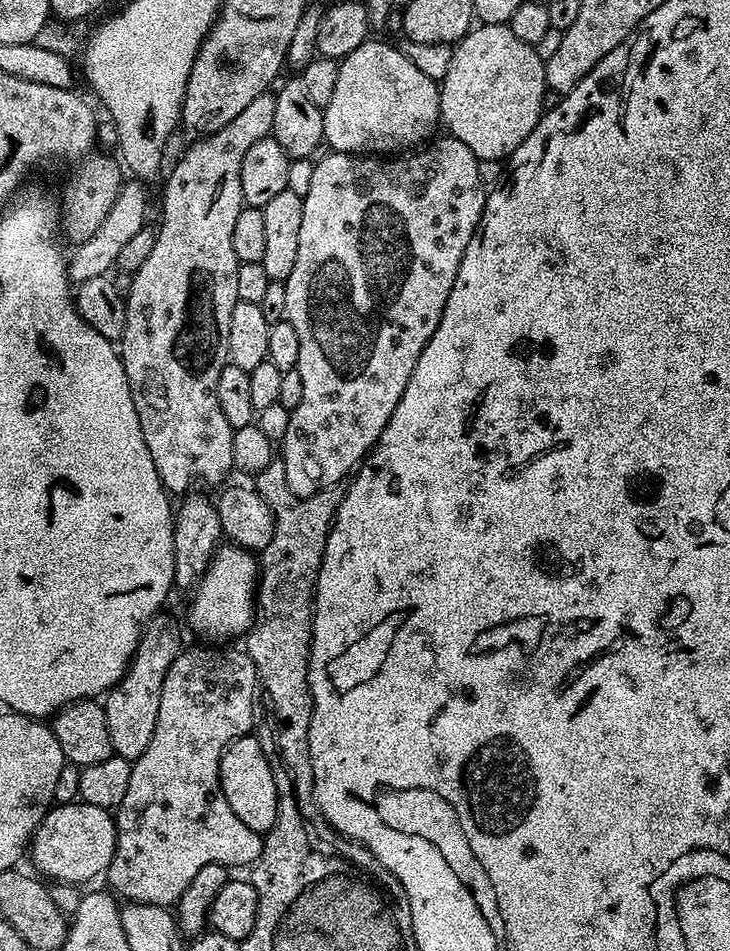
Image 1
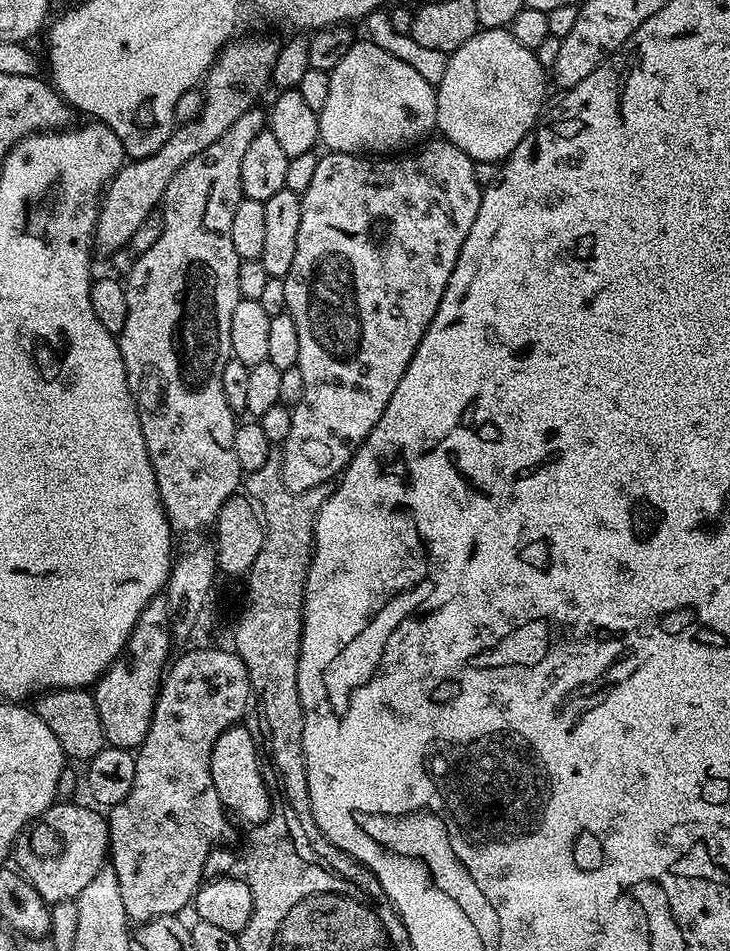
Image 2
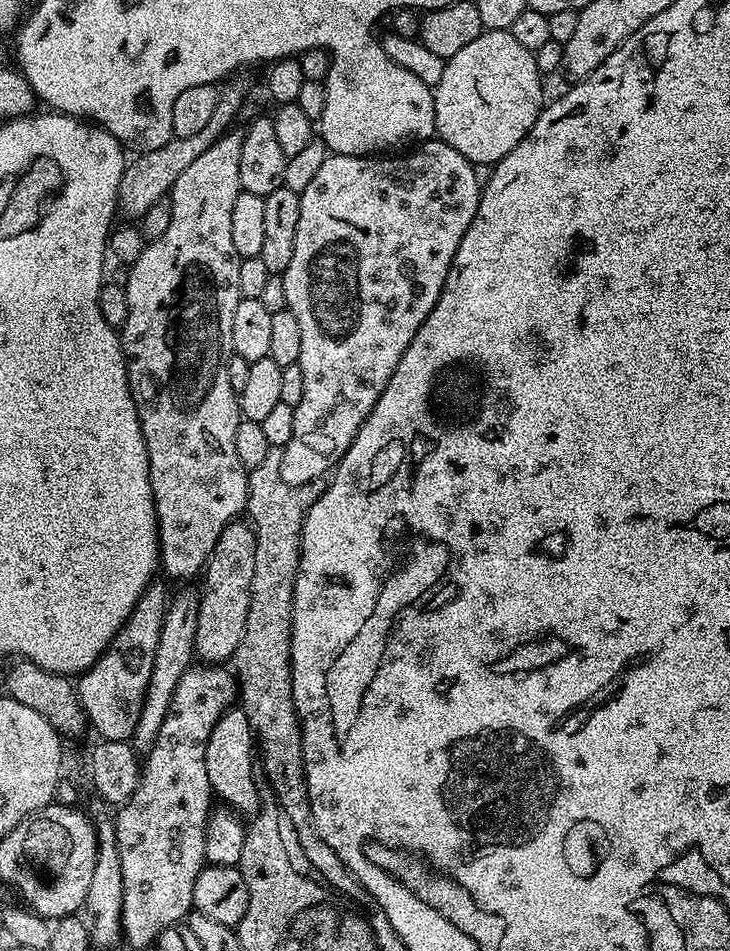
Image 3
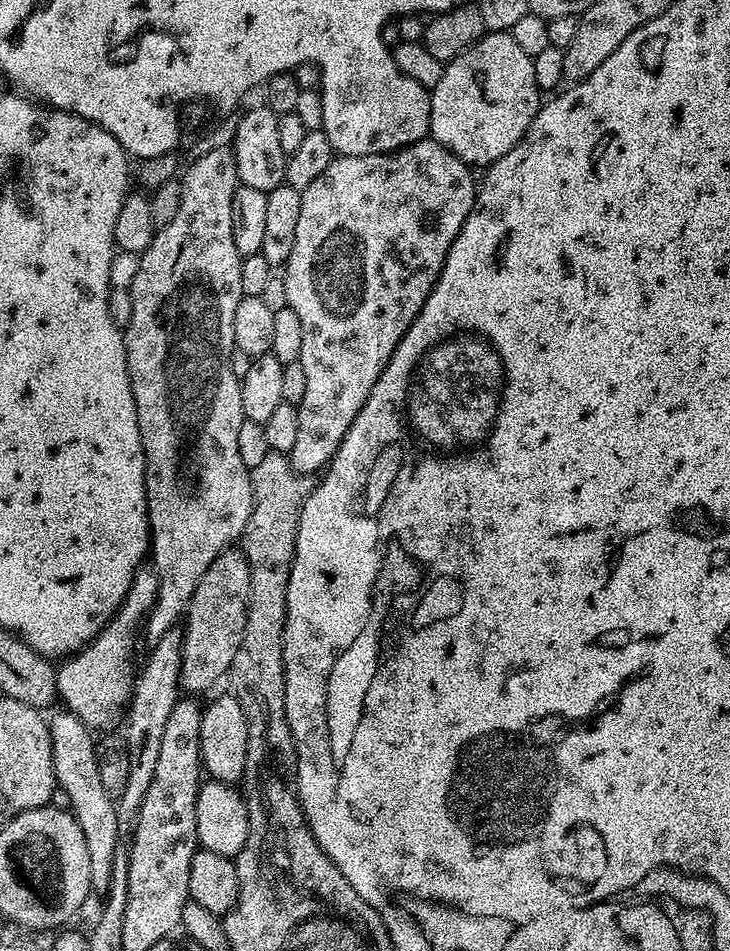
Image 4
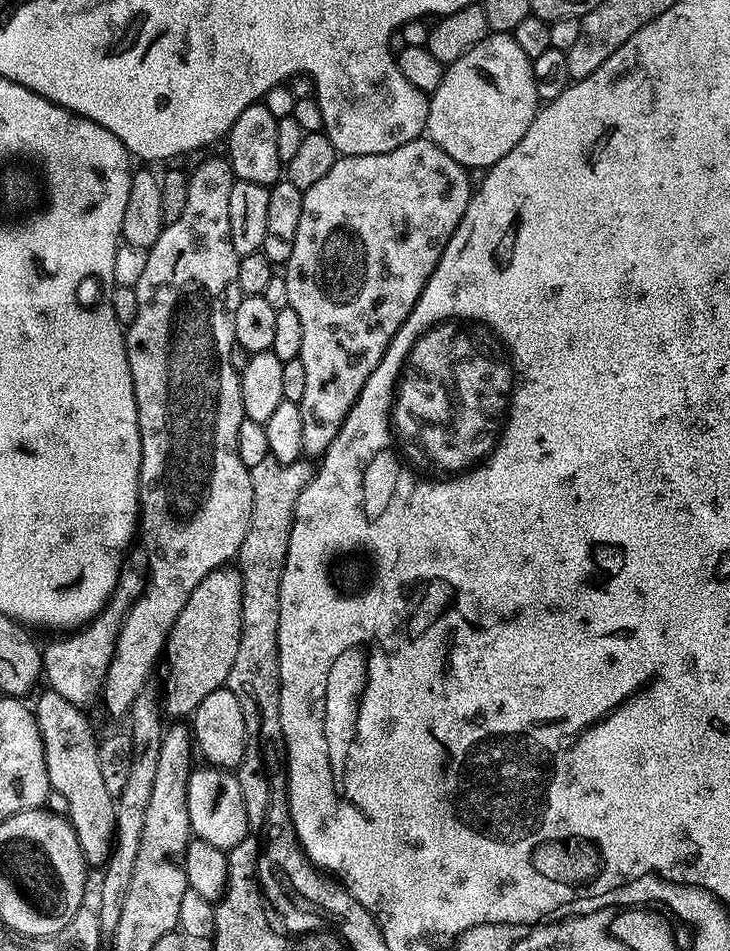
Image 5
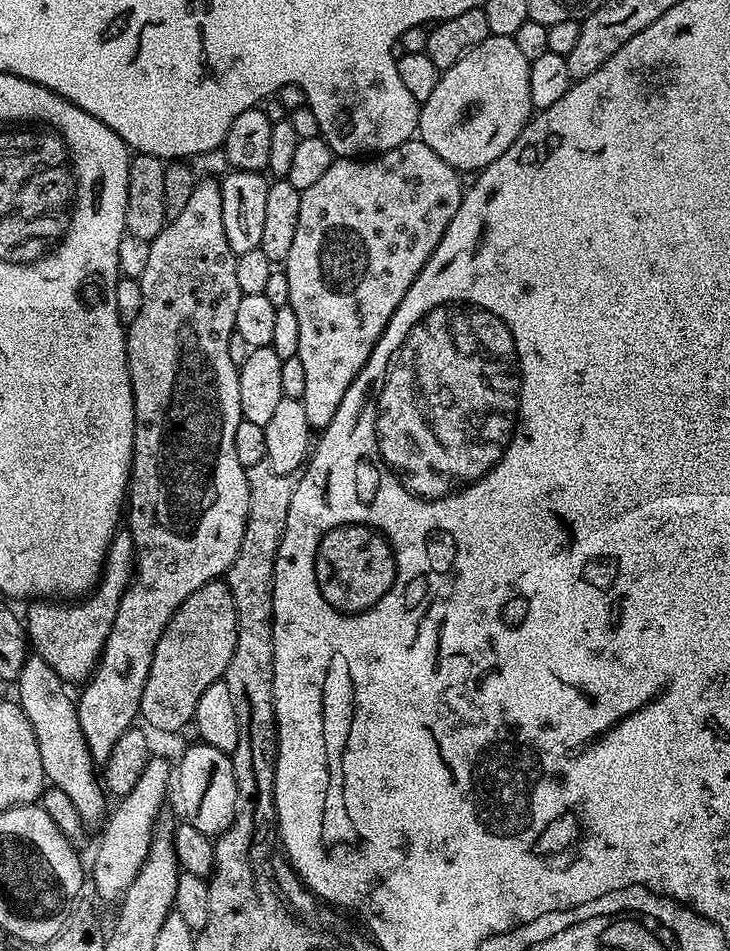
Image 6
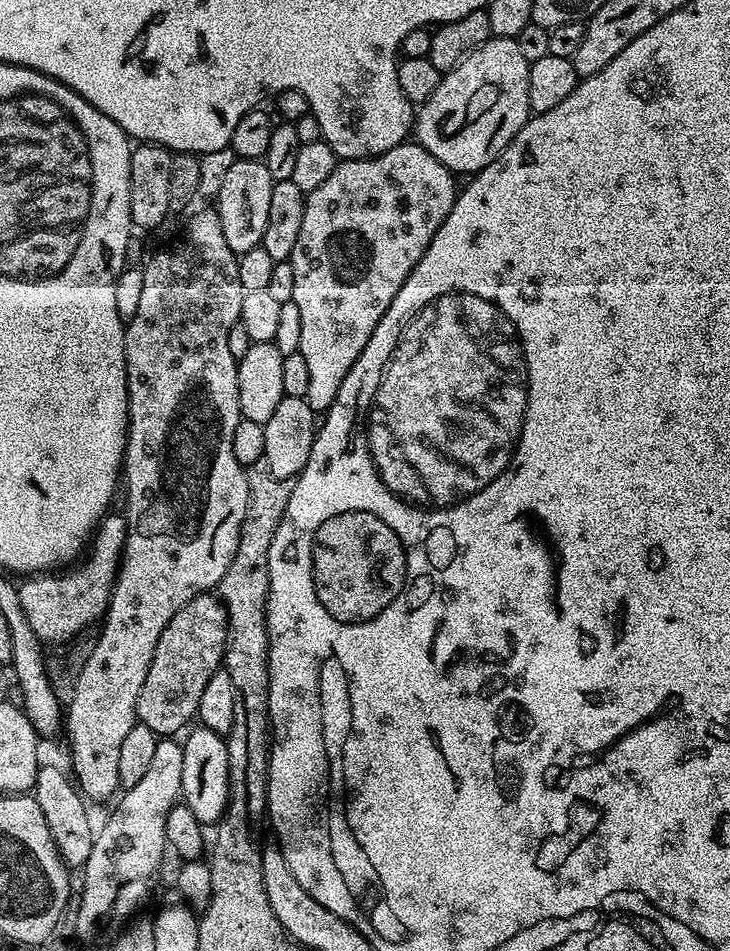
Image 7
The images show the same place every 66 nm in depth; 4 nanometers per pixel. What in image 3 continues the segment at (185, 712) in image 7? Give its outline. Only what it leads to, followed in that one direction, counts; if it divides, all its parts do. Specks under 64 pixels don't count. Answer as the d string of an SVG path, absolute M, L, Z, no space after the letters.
M235 520L227 524L215 543L208 562L202 572L202 588L199 593L198 624L194 642L195 655L204 662L220 664L224 659L231 659L237 650L245 632L246 614L249 610L250 586L254 578L254 550L256 549L256 534L249 523Z

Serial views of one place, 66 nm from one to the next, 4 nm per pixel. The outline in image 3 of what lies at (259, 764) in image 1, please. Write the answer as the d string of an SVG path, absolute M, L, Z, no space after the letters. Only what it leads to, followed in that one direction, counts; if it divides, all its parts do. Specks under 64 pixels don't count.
M233 706L218 718L206 742L206 774L217 797L237 814L256 812L260 808L260 792L256 789L256 776L252 773L254 737L243 707Z

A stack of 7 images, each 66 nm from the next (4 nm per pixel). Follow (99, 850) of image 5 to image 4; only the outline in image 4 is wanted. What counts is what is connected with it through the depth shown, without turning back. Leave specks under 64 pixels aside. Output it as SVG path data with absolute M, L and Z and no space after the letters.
M53 711L51 713L53 716L49 715L46 720L52 747L52 775L56 778L56 788L64 791L64 796L68 799L67 807L78 822L78 830L82 830L82 838L86 838L92 888L104 894L108 891L115 848L122 840L122 831L116 813L116 800L106 790L106 786L102 786L102 778L98 778L97 741L93 733L72 712L59 711Z

